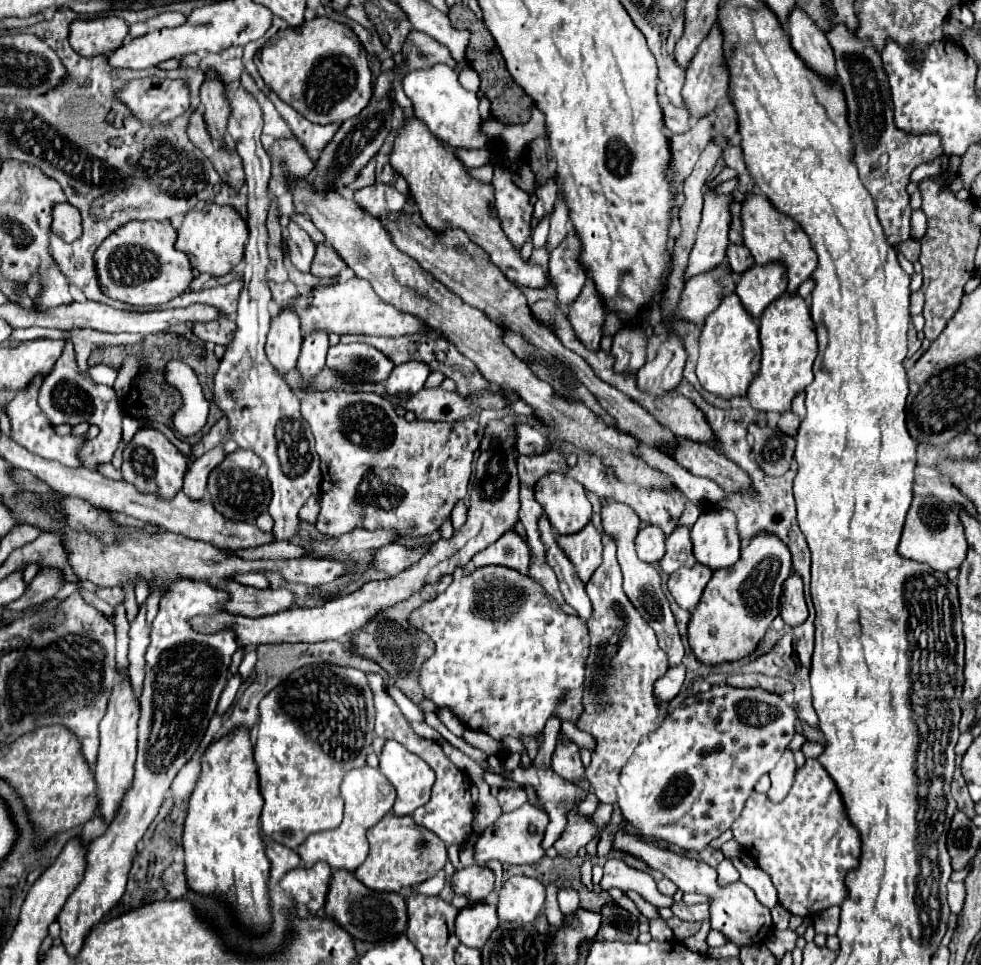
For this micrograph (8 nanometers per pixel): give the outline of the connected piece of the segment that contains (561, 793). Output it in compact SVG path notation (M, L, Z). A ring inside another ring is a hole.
M518 766L512 772L508 772L506 778L520 786L532 786L540 804L546 808L546 812L550 816L550 826L546 828L546 834L542 840L544 850L548 850L566 830L568 812L578 802L584 802L588 798L586 790L582 790L574 782L564 780L562 776L554 774L552 768L538 770L532 766L532 768L524 770L522 766Z

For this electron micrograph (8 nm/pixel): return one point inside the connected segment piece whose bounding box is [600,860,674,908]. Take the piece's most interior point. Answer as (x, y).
(617, 874)

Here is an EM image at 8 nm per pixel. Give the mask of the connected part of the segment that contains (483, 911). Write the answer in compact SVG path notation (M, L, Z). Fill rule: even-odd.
M470 904L458 912L454 930L464 946L482 948L496 926L498 916L494 904Z

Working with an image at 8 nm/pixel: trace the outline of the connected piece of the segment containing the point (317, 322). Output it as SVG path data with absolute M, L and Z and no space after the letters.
M350 278L348 282L336 282L330 286L316 286L306 296L292 298L286 306L290 306L300 322L302 334L310 334L314 330L328 330L336 334L366 334L366 336L402 336L414 332L426 332L418 318L396 310L394 306L382 302L374 290L366 284L366 280Z

